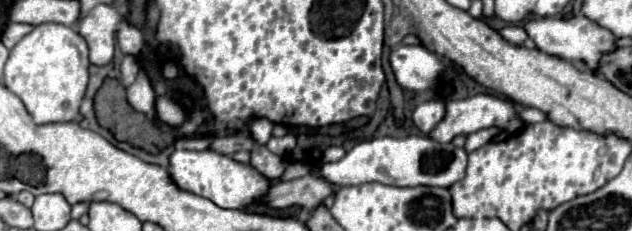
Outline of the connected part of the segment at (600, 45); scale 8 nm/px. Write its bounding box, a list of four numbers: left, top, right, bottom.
[524,16,616,70]

